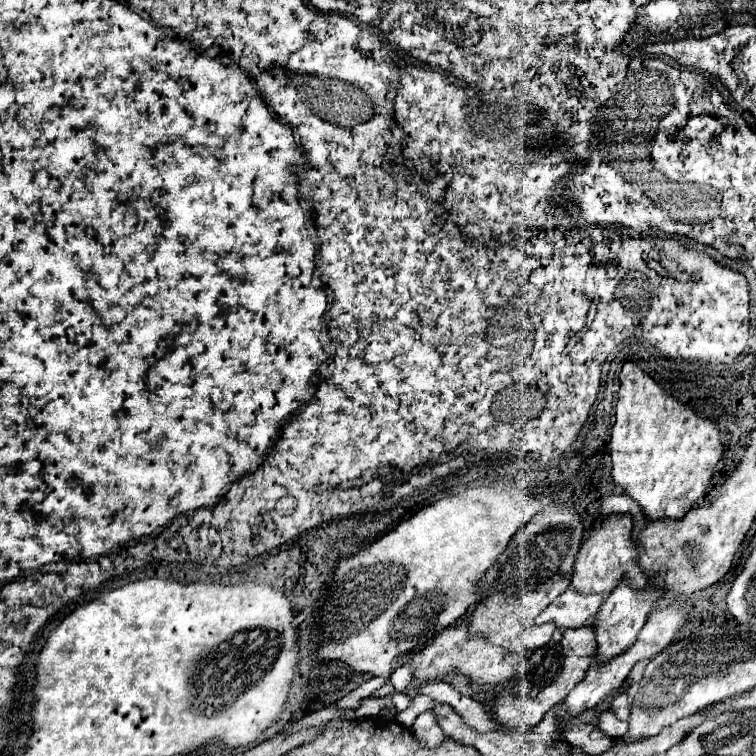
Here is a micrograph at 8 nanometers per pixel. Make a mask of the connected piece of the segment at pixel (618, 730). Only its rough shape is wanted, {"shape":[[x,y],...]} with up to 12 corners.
{"shape":[[604,712],[598,722],[608,736],[622,738],[628,722],[618,720],[612,712]]}

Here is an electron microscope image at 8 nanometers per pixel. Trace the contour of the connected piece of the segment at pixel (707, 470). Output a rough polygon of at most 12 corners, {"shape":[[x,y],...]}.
{"shape":[[620,372],[614,484],[682,520],[720,462],[716,422]]}

